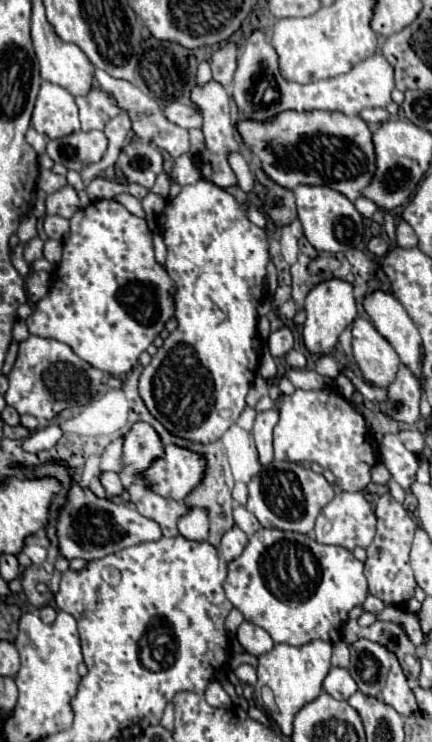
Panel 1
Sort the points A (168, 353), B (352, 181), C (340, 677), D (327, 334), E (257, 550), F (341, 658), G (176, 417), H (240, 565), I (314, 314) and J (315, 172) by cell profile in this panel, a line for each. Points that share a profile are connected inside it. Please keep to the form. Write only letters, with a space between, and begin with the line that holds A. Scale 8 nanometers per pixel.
A G
B J
C
D I
E H
F

